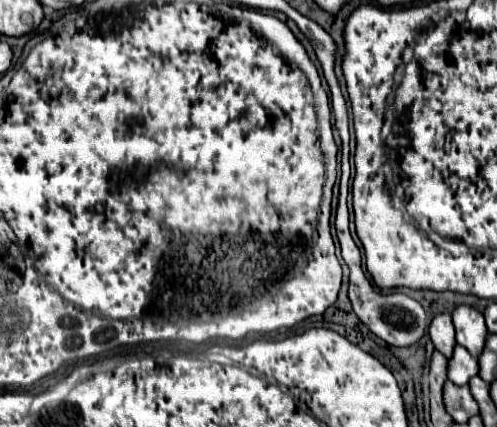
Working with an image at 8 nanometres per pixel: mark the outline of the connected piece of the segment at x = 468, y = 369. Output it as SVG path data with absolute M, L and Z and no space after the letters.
M462 346L454 348L454 356L448 362L448 378L450 382L454 382L456 386L466 386L468 378L478 374L478 360L472 358L468 354L468 350L464 350Z

